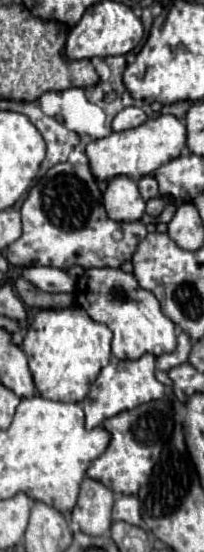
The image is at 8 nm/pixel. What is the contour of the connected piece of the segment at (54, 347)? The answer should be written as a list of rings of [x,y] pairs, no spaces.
[[[82,307],[38,311],[24,335],[22,349],[28,357],[40,395],[54,401],[80,403],[88,395],[90,385],[96,381],[102,363],[110,361],[110,341],[112,331],[106,325],[96,323]]]

